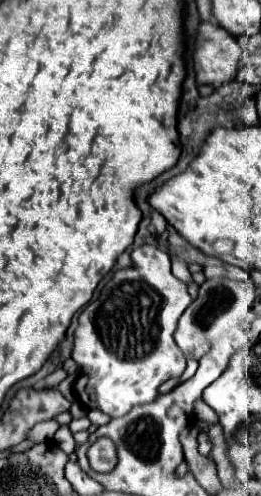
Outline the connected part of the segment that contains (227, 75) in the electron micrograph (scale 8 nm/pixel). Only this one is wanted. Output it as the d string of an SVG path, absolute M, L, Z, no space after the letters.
M201 23L195 49L197 83L229 83L237 77L243 49L237 39L219 25Z

